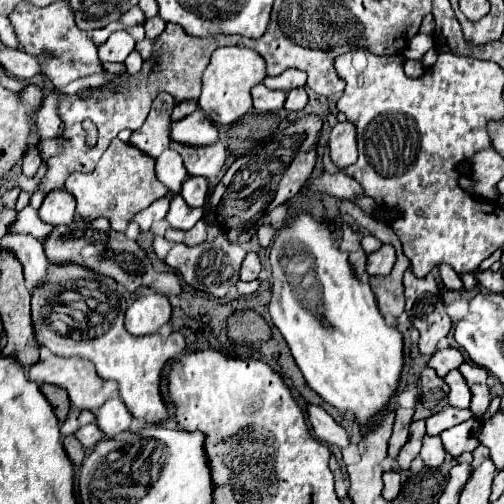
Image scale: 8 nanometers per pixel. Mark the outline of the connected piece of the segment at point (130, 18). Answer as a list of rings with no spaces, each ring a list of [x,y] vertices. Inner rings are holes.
[[[136,6],[136,8],[132,8],[132,10],[128,10],[118,22],[122,22],[124,26],[134,26],[134,24],[144,24],[144,14],[142,14],[142,10]]]

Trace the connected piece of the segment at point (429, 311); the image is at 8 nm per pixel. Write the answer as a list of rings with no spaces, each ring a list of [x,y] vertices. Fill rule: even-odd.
[[[406,270],[404,288],[406,288],[406,312],[420,332],[418,350],[430,356],[436,350],[438,340],[444,338],[452,328],[452,322],[444,310],[436,286],[436,278],[432,272],[424,278],[416,278],[412,270]]]

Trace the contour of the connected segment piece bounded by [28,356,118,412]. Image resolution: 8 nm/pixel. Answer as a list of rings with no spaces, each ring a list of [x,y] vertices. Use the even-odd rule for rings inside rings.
[[[50,356],[46,360],[38,360],[36,364],[32,364],[28,368],[28,380],[36,382],[36,384],[56,384],[60,388],[64,388],[68,392],[68,398],[70,398],[70,404],[74,408],[80,408],[80,410],[90,410],[90,412],[96,412],[110,396],[114,396],[118,392],[118,386],[112,384],[110,380],[102,380],[98,374],[96,374],[96,368],[92,368],[92,364],[88,364],[88,360],[84,358],[60,358],[60,356]]]

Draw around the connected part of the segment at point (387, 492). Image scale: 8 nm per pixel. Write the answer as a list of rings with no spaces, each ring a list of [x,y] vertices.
[[[394,470],[384,472],[384,474],[382,474],[382,480],[384,480],[382,498],[384,498],[384,500],[394,500],[394,498],[400,494],[400,488],[402,488],[400,474],[398,474],[398,472],[394,472]]]

